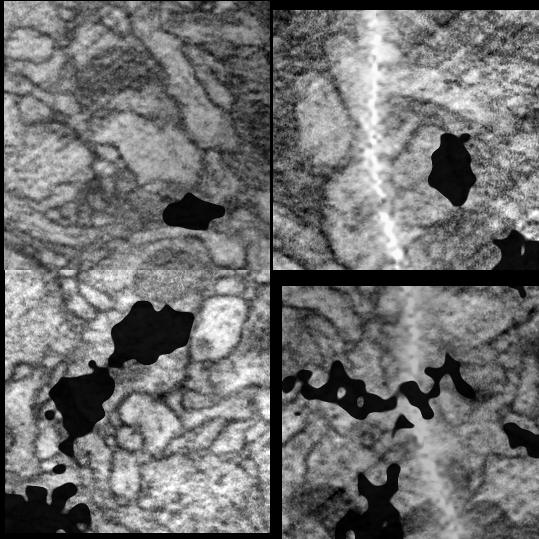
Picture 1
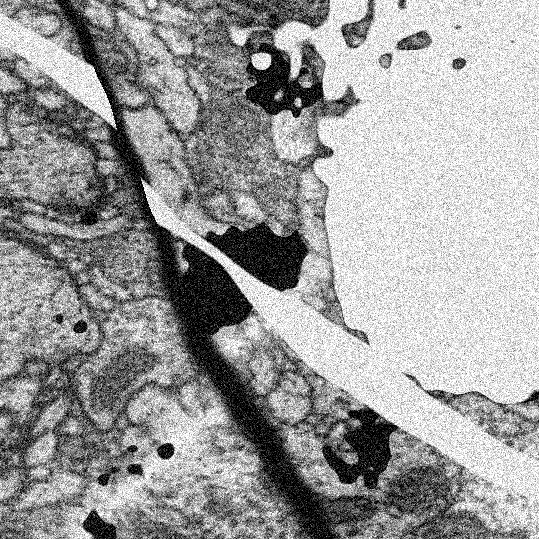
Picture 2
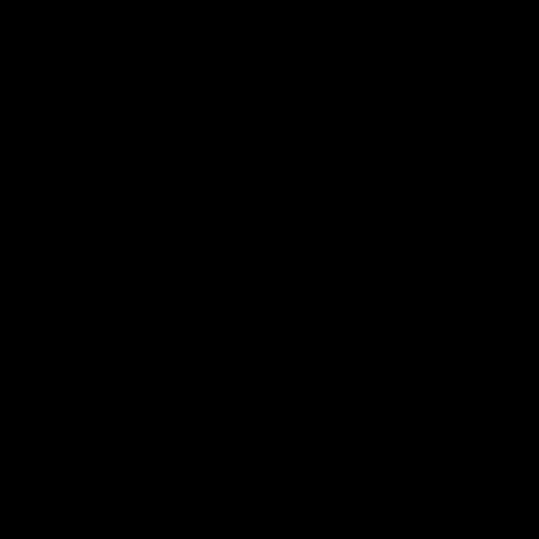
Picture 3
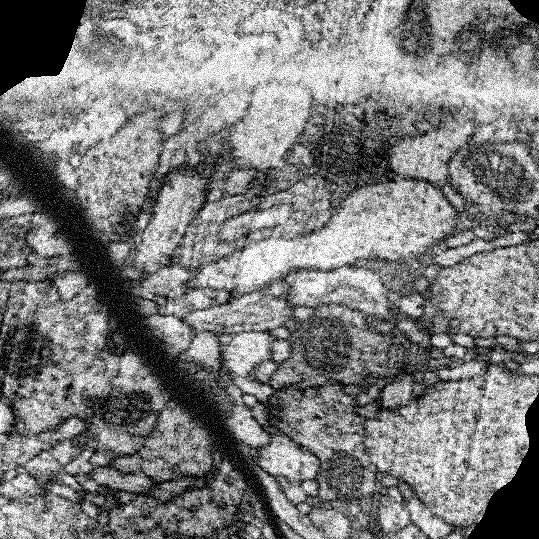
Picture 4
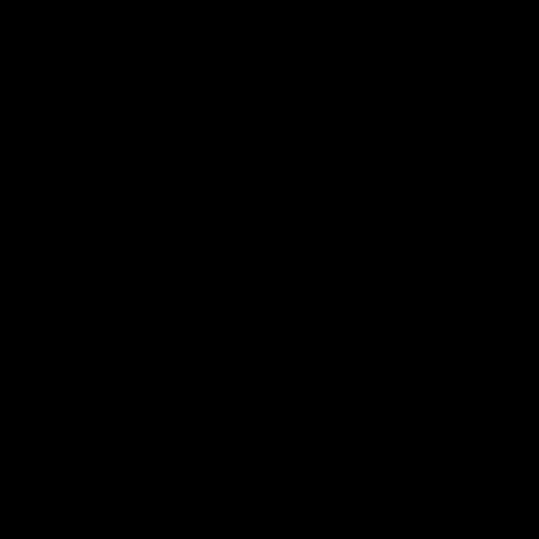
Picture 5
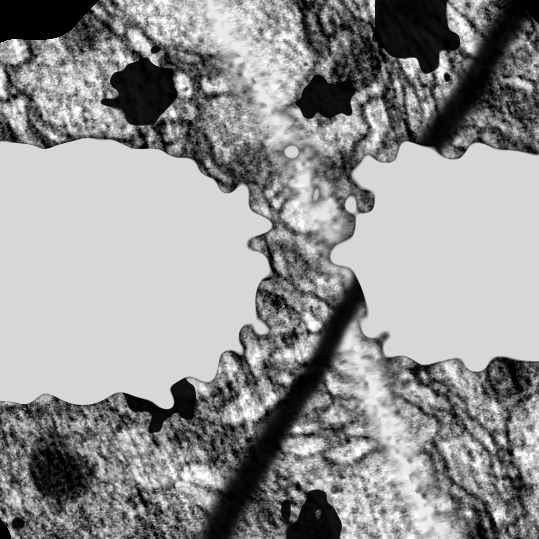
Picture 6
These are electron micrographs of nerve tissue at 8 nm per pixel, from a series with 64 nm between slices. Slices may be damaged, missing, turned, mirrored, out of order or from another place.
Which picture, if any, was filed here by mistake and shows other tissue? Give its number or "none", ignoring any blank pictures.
none

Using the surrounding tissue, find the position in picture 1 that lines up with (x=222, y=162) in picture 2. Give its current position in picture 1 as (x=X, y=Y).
(x=246, y=166)

